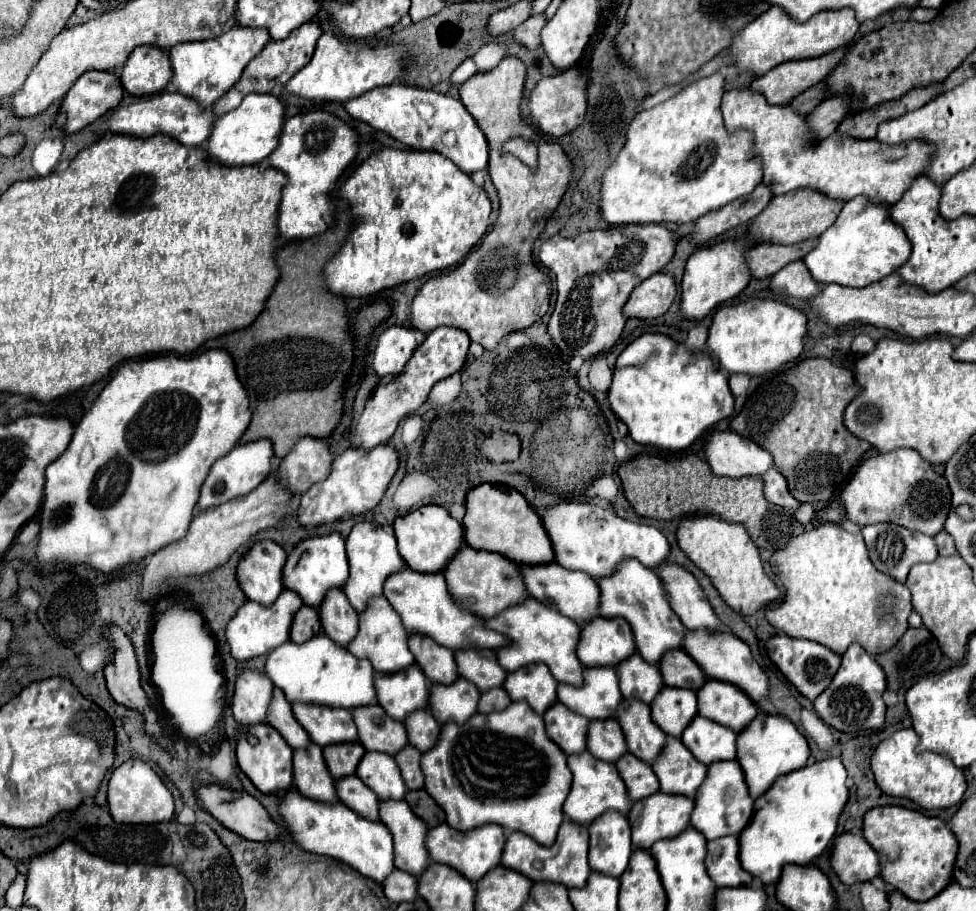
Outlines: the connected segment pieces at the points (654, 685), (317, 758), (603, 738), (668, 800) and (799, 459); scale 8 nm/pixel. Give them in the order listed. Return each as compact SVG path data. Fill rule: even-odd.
M637 652L623 660L623 664L615 666L619 676L619 688L625 700L641 700L651 704L657 696L659 688L663 688L663 678L657 666L647 664Z
M309 744L307 748L299 748L293 754L293 782L295 788L319 802L333 802L335 796L335 780L327 772L323 750L319 744Z
M589 720L587 728L587 750L605 762L615 762L627 754L625 736L619 724L611 720Z
M655 792L653 796L647 796L643 800L633 802L631 812L627 814L629 824L631 824L631 834L633 834L633 846L649 850L657 840L663 838L673 838L681 834L689 826L689 816L693 812L693 800L687 796L671 796L665 792Z
M807 358L753 390L743 410L731 420L731 430L771 452L795 500L827 502L839 486L845 486L861 456L871 448L843 424L843 412L859 390L847 368L833 366L827 358Z

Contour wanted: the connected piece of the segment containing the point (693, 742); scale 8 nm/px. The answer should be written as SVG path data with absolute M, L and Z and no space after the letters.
M695 716L695 720L691 720L689 728L683 730L681 740L705 766L713 760L735 760L737 754L737 734L731 732L731 728L723 728L703 716Z

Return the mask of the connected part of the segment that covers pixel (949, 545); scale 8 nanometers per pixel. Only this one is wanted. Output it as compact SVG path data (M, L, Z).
M939 532L937 536L933 536L933 540L935 540L937 548L939 548L939 556L953 556L953 554L957 554L955 544L953 544L953 540L951 540L951 536L947 532Z

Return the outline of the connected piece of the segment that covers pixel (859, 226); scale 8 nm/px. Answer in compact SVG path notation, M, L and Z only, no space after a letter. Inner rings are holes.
M857 196L847 202L827 232L819 236L819 244L805 256L805 264L811 276L821 284L841 284L851 288L865 288L881 278L897 272L903 260L911 256L911 242L903 228L891 222L889 204L879 204L867 196Z

